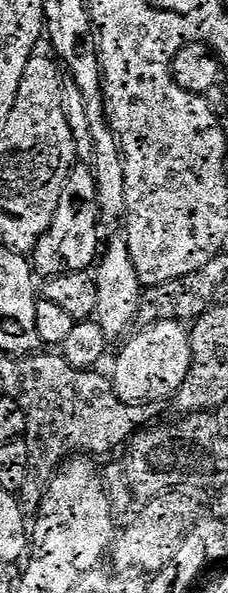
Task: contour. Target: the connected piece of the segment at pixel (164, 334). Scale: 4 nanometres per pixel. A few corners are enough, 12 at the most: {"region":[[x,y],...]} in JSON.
{"region":[[178,320],[136,331],[115,360],[126,404],[166,401],[191,370]]}

